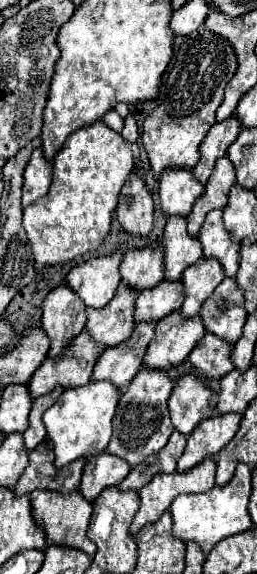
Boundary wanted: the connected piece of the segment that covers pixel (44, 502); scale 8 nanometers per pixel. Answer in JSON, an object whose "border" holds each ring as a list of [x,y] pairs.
{"border":[[[33,490],[31,504],[33,504],[33,514],[35,514],[37,524],[41,524],[47,532],[47,544],[63,544],[63,546],[83,550],[89,556],[95,554],[95,544],[87,538],[87,528],[89,528],[89,520],[93,514],[93,504],[89,500],[85,500],[79,494],[79,490],[75,490],[67,496],[57,494],[53,490]]]}

